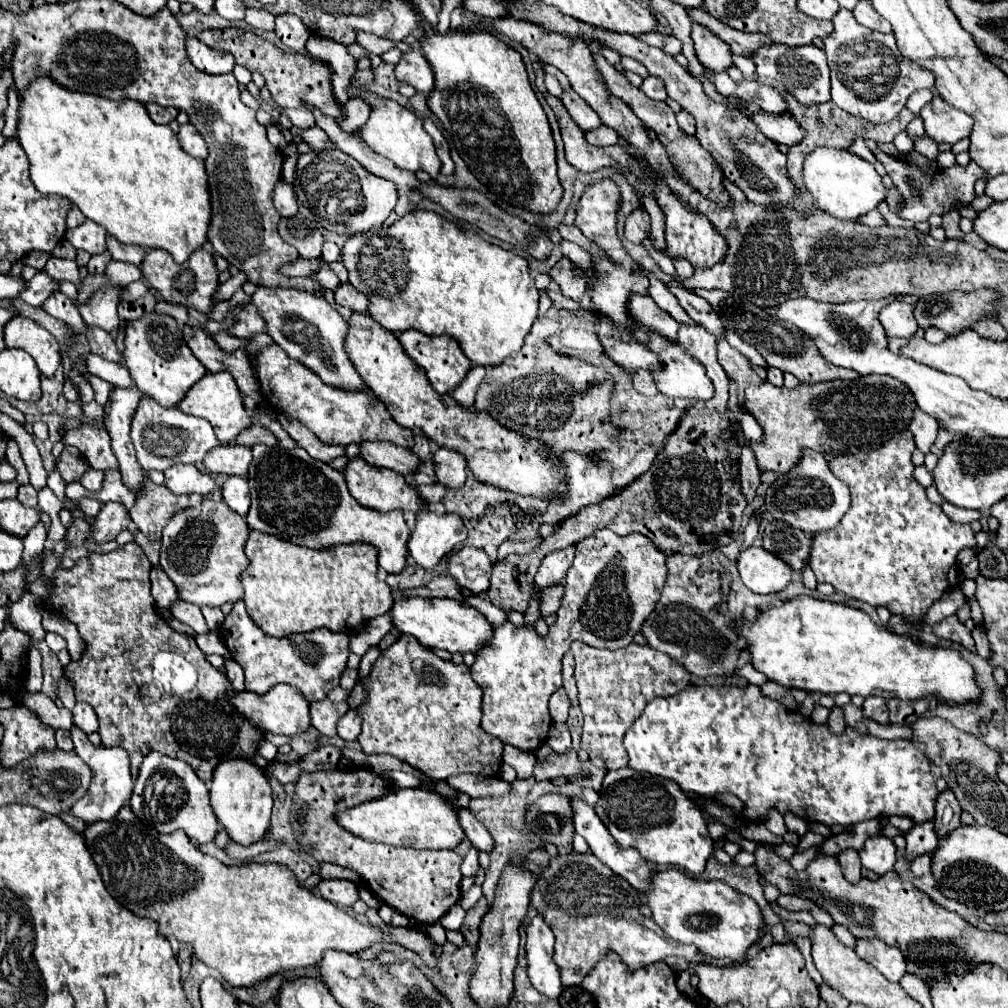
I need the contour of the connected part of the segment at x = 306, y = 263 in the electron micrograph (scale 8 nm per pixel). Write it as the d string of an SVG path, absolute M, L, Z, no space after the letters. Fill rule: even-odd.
M299 258L299 260L291 262L291 264L285 264L285 266L281 268L281 272L287 274L287 276L311 276L311 274L319 272L319 268L321 268L321 262L319 262L319 260Z

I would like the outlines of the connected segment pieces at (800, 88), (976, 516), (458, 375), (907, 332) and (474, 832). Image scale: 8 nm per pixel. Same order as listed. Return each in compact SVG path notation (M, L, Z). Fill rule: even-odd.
M763 44L751 52L751 60L755 62L755 74L757 76L781 80L785 84L787 92L791 92L799 100L801 106L811 106L811 104L831 100L829 68L827 68L825 52L821 48L817 48L813 44L811 46L799 46L799 48L781 46L781 44L771 44L771 46Z
M943 502L943 512L953 520L953 522L961 522L961 524L969 524L973 520L981 520L983 514L979 510L967 510L967 508L959 508L959 506L953 506L949 502Z
M405 330L405 332L401 332L399 342L403 344L405 352L427 372L431 386L439 394L447 394L447 392L455 390L461 384L461 380L467 376L467 372L471 370L471 362L467 360L467 356L461 352L459 344L451 336L433 338L433 336L425 336L423 332L417 332L417 330Z
M891 302L879 312L879 322L883 324L889 338L911 338L917 332L913 318L913 306L905 302Z
M459 808L457 818L459 818L459 822L463 824L461 828L465 830L469 842L471 842L477 850L489 852L489 850L493 848L493 840L491 840L491 836L489 836L489 832L485 830L485 826L483 826L467 808Z

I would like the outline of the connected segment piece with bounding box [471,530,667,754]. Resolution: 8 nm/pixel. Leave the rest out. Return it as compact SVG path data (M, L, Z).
M599 530L587 540L579 542L575 546L575 560L565 576L565 594L557 610L557 622L549 628L549 634L545 638L539 638L531 626L515 626L507 620L499 626L493 626L491 638L475 654L477 658L471 666L471 676L483 690L483 730L499 738L503 744L515 746L521 752L533 754L537 748L541 748L551 728L547 702L553 690L563 684L561 656L569 650L569 644L573 640L583 640L589 646L611 650L627 646L639 632L643 620L653 612L665 580L667 556L659 548L655 548L655 544L643 534L619 536L611 530Z

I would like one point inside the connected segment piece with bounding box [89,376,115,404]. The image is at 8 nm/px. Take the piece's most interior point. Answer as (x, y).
(102, 389)

